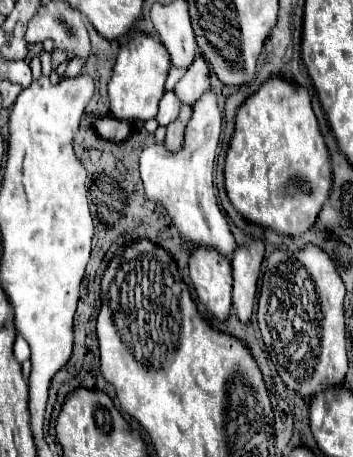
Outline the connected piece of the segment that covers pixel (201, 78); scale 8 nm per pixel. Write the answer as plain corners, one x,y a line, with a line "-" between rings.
197,55
195,61
189,65
183,79
175,85
175,95
181,103
195,105
195,101
209,89
209,63
205,57

